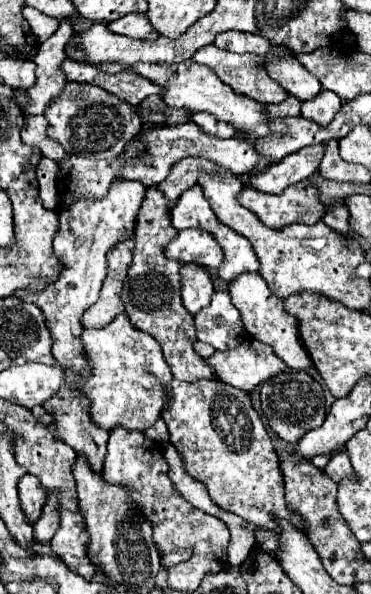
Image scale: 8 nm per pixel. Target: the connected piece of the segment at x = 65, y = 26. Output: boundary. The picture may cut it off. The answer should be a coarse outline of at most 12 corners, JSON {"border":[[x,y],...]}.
{"border":[[72,17],[38,47],[28,115],[44,113],[64,89],[60,65],[74,33]]}

